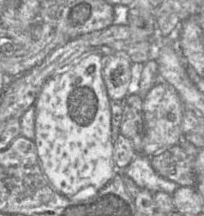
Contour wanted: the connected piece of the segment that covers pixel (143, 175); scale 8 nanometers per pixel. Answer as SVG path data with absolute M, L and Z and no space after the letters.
M136 154L130 164L120 171L122 175L131 178L140 189L147 189L152 193L164 191L172 195L179 185L161 177L153 169L150 157Z

